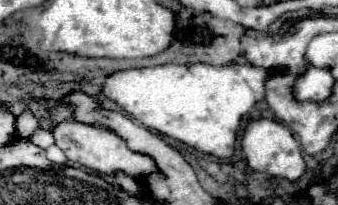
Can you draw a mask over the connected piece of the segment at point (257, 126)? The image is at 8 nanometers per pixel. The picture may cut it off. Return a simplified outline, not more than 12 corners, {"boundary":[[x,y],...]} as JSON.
{"boundary":[[272,119],[250,121],[242,151],[250,169],[296,183],[300,143]]}

